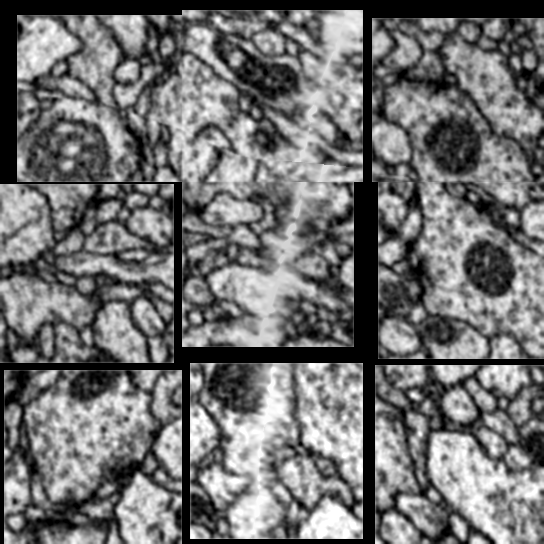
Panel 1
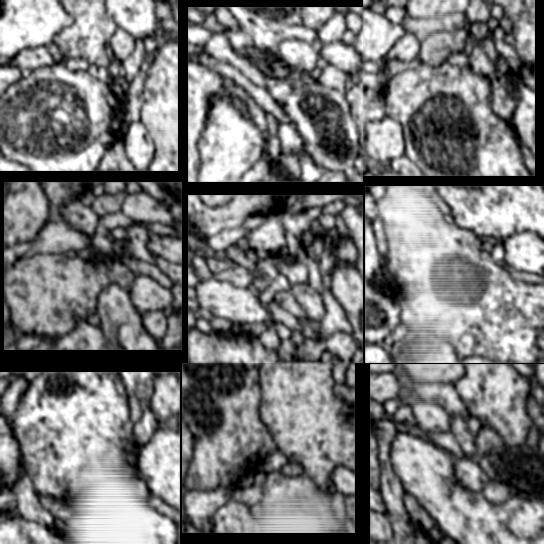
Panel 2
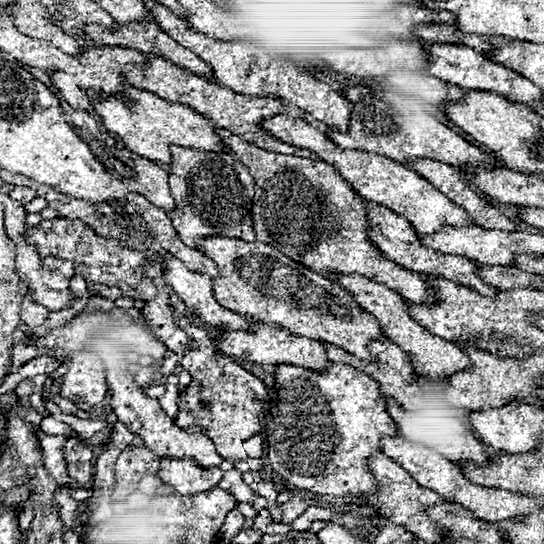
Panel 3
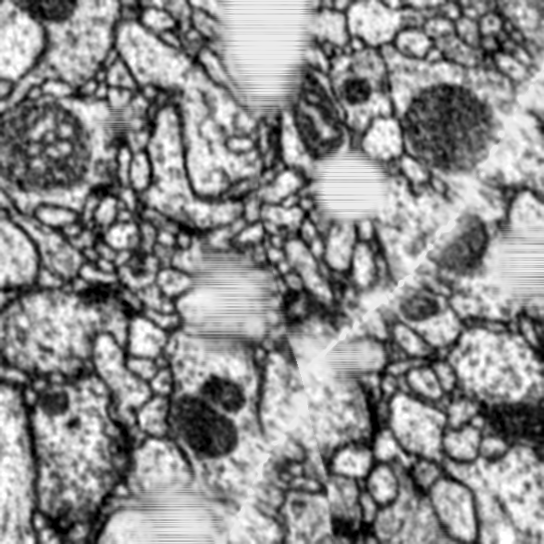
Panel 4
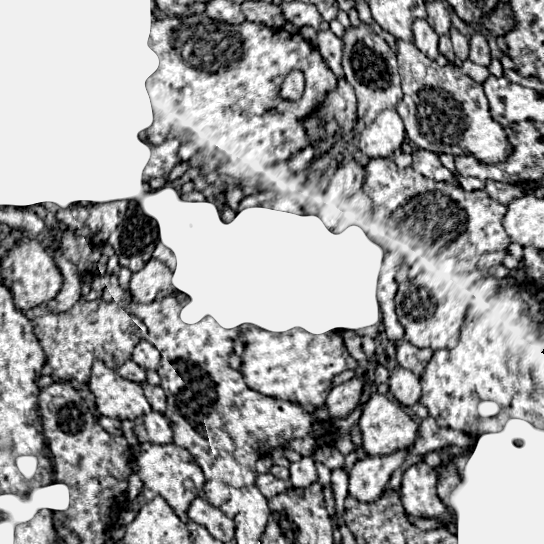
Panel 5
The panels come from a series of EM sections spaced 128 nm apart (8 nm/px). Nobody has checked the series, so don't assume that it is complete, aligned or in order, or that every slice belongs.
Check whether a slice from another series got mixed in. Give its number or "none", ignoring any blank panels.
3

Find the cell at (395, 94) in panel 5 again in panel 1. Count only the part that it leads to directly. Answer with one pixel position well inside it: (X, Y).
(348, 95)

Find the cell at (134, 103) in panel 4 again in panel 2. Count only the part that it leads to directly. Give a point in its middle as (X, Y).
(135, 103)

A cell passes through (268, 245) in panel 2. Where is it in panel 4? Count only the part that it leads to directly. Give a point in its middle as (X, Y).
(277, 221)

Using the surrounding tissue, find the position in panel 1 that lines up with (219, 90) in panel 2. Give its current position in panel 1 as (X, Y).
(200, 95)

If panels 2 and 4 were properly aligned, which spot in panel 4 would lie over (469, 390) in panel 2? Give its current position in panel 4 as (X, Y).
(465, 355)

